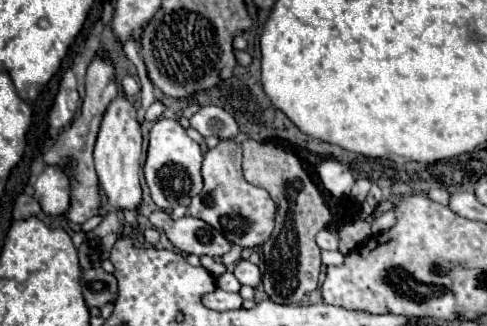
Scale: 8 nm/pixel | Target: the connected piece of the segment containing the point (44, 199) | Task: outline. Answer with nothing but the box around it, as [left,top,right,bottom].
[34,167,70,217]

